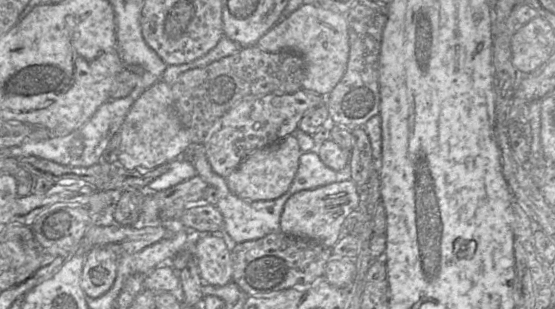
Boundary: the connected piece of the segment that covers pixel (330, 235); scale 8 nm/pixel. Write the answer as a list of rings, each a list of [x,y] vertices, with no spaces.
[[[351,179],[300,191],[291,196],[283,207],[280,218],[280,232],[286,235],[304,238],[332,249],[340,239],[340,230],[346,218],[358,208],[359,193]]]

